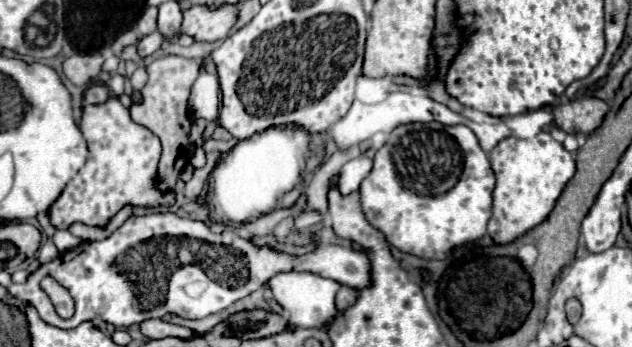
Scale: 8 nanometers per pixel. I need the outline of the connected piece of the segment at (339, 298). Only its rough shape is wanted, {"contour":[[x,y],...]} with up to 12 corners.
{"contour":[[342,286],[336,294],[336,308],[350,308],[358,292],[350,286]]}

